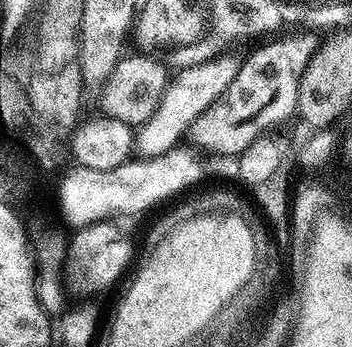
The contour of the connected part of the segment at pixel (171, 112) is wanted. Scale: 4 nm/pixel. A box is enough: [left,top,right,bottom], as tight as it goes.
[137,53,242,155]

